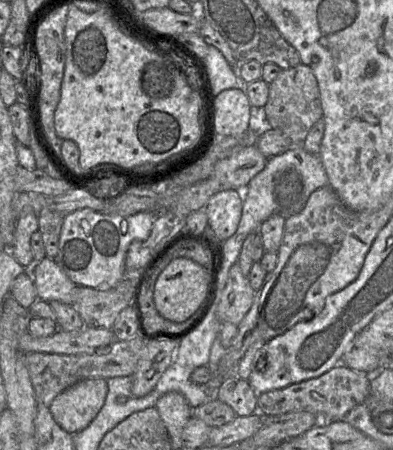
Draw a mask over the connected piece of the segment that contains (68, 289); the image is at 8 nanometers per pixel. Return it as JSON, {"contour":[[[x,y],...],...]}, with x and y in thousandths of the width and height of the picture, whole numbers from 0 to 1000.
{"contour":[[[115,571],[81,591],[81,624],[97,664],[135,667],[181,678],[191,669],[193,633],[130,576]]]}

